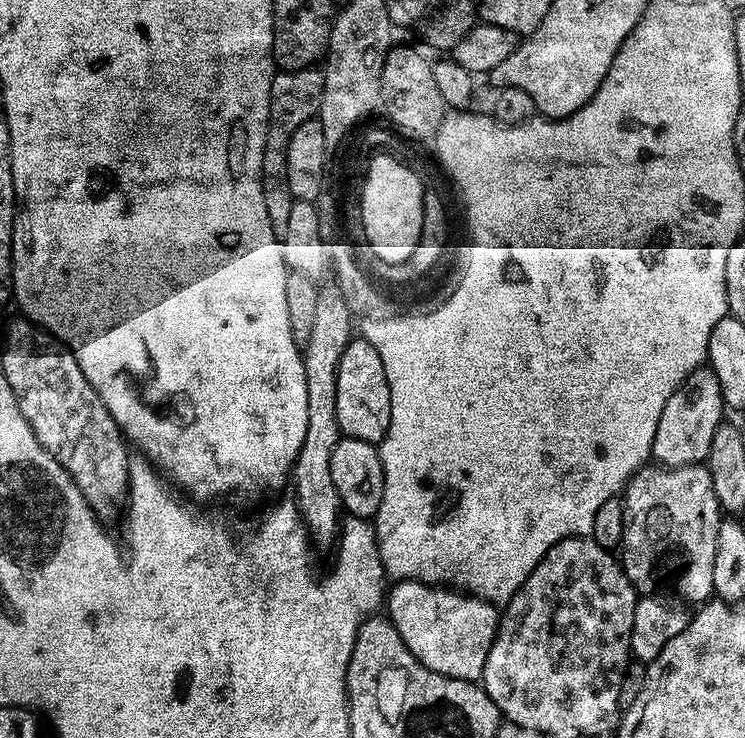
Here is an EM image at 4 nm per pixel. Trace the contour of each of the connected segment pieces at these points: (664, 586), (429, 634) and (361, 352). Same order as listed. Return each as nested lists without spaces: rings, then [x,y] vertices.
[[[687,464],[681,468],[665,468],[663,466],[645,466],[639,472],[633,474],[628,482],[628,487],[622,493],[624,502],[624,542],[622,545],[622,563],[624,573],[630,578],[630,582],[636,587],[637,593],[646,596],[657,594],[671,594],[685,602],[700,600],[704,602],[713,595],[714,586],[714,554],[718,550],[718,530],[722,513],[718,498],[714,498],[714,482],[710,482],[710,474],[704,464]]]
[[[402,580],[393,583],[387,593],[386,615],[398,634],[402,634],[410,654],[430,670],[473,682],[483,677],[486,658],[500,625],[497,605],[448,586]]]
[[[354,338],[342,352],[342,362],[338,364],[338,426],[344,436],[353,436],[362,442],[379,445],[390,426],[390,382],[386,382],[386,366],[378,358],[378,350],[363,338]]]

